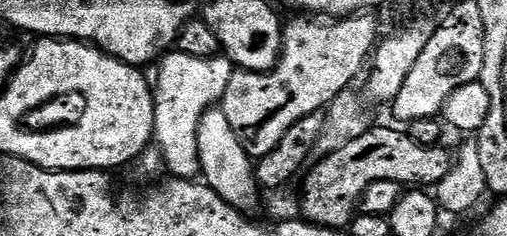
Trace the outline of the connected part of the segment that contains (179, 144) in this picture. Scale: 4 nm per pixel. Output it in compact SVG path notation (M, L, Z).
M170 51L161 58L159 83L154 91L154 141L160 150L167 170L174 169L178 179L194 179L202 172L198 132L205 113L221 102L224 91L232 79L235 64L225 55L195 59Z

